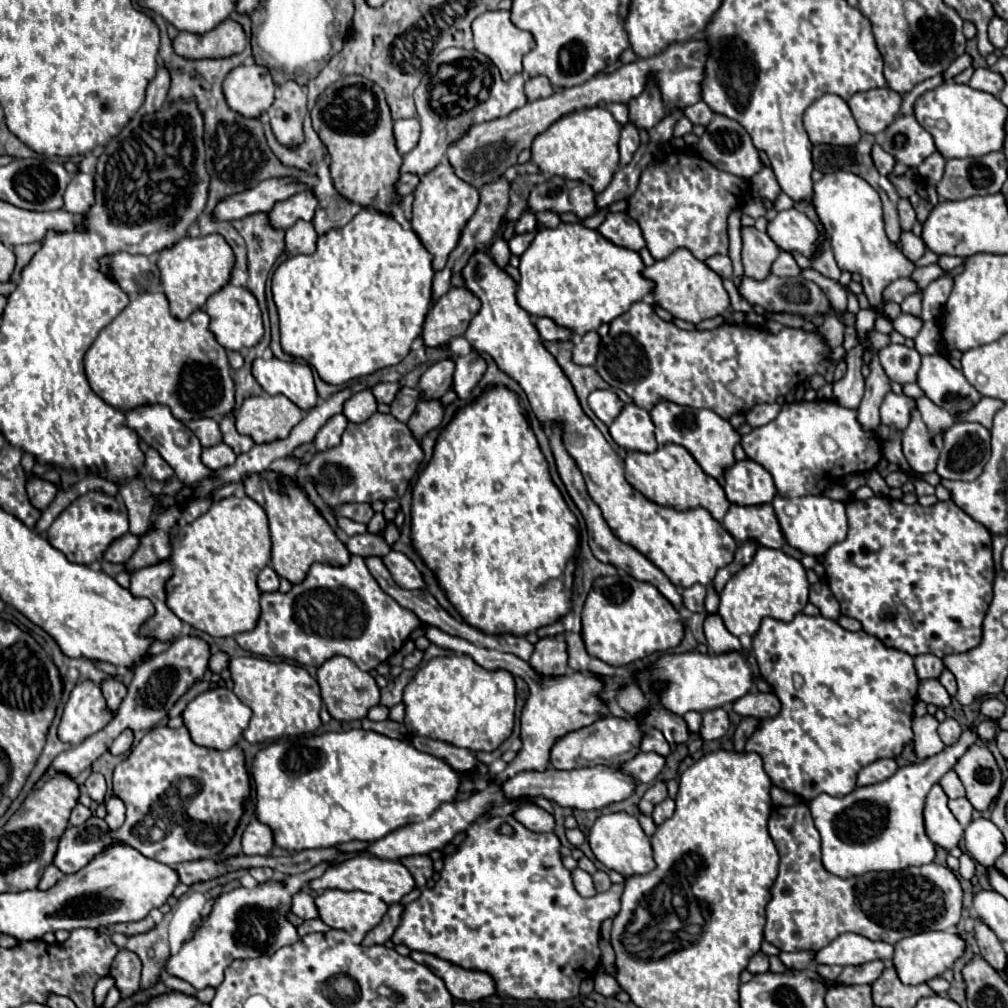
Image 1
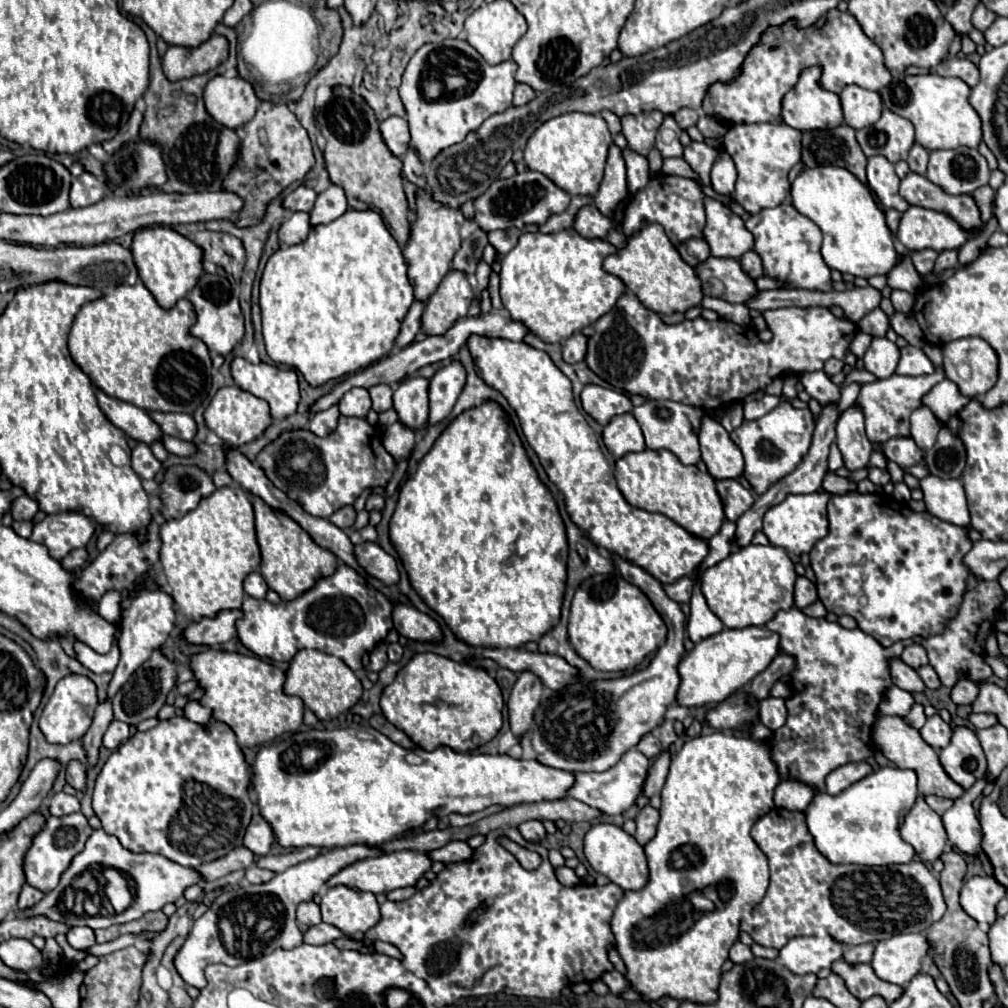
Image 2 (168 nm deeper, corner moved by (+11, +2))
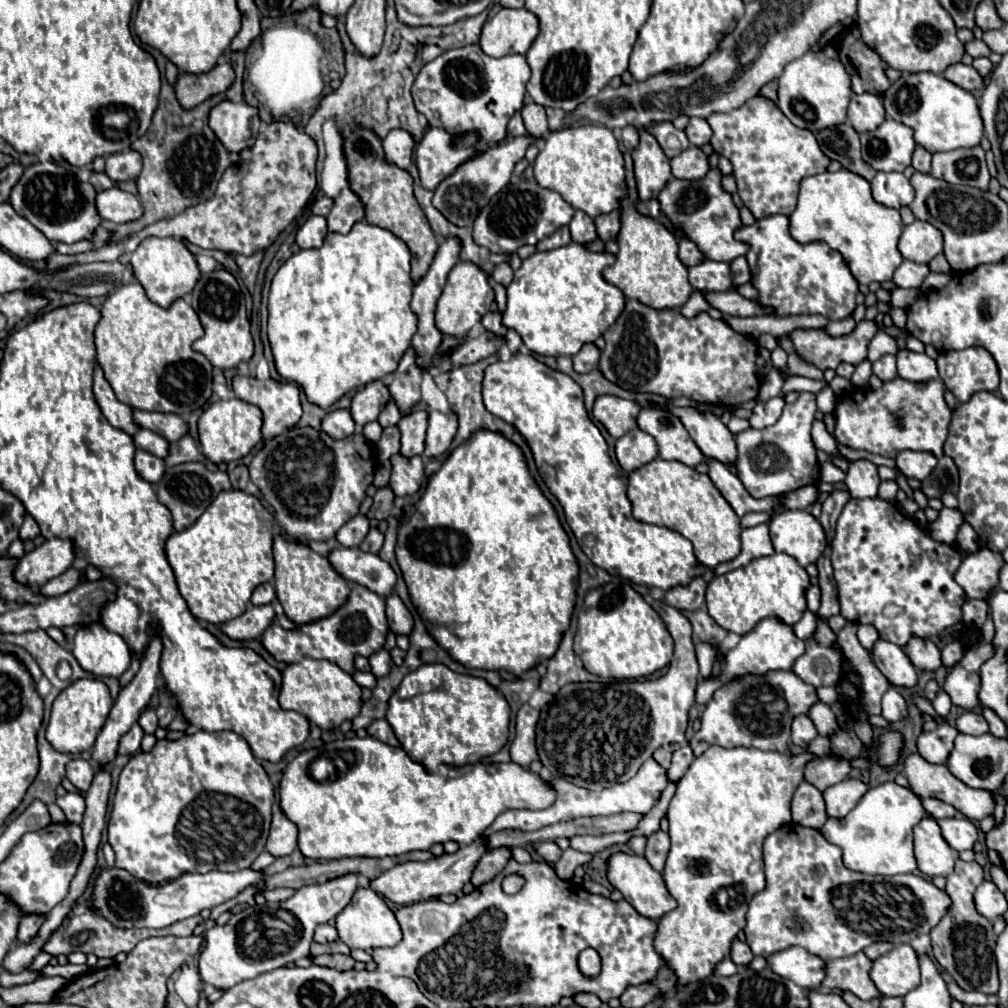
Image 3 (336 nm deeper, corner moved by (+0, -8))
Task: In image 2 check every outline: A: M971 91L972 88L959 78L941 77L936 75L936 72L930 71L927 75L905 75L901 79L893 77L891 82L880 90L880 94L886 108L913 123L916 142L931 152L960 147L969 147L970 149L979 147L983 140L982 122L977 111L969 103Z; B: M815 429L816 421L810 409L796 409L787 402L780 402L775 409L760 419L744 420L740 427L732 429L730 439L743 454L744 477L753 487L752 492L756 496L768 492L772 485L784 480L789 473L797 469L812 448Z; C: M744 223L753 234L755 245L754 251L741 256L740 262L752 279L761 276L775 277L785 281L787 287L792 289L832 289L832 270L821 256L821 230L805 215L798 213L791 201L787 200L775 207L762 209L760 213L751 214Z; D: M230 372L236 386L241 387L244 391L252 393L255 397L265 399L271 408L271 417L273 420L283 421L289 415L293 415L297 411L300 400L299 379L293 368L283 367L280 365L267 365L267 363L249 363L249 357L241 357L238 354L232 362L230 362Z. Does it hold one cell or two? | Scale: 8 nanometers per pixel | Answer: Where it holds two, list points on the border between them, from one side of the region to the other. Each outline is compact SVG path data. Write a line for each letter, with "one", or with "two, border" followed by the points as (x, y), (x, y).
A: one
B: one
C: two, border (754, 249), (762, 261), (765, 275)
D: one

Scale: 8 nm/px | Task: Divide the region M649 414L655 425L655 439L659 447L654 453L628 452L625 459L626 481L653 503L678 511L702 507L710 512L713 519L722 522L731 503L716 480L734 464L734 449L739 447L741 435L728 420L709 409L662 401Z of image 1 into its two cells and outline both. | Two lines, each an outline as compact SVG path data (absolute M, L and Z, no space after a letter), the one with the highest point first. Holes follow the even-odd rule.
M662 401L657 403L649 414L655 425L655 439L659 446L675 443L684 447L692 458L696 459L696 463L706 475L718 480L725 475L727 467L734 464L734 449L739 447L741 435L728 420L723 419L714 411Z
M675 443L659 446L654 453L630 451L625 459L625 479L636 491L663 507L672 507L678 511L686 511L702 507L707 509L713 519L722 522L728 508L728 498L717 479L706 475L696 463L696 459L684 447Z

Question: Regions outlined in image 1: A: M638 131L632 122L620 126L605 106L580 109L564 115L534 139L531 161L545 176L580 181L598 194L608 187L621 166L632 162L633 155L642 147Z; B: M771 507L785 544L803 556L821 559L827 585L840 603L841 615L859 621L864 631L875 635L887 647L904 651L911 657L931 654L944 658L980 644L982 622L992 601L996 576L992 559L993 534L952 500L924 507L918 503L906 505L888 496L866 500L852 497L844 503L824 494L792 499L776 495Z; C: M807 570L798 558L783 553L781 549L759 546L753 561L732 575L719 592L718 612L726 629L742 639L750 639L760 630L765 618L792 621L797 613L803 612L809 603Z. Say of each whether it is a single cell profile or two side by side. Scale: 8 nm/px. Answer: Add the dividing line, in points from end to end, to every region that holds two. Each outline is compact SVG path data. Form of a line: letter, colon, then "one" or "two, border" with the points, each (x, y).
A: two, border (621, 126), (618, 141), (618, 164), (620, 166)
B: two, border (846, 503), (844, 505), (847, 522), (845, 537), (836, 542), (821, 559)
C: one

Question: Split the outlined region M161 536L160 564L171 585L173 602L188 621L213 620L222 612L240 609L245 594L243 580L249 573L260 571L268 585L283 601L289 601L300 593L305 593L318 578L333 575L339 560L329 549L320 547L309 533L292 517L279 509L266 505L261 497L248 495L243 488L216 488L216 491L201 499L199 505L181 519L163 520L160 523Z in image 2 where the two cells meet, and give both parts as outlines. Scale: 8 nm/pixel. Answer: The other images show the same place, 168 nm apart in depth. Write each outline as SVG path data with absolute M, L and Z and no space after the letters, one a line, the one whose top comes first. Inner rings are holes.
M216 488L216 491L201 499L199 505L181 519L163 520L160 523L160 564L171 585L173 602L188 621L213 620L222 612L240 609L245 594L243 580L249 573L260 570L260 548L256 538L254 510L250 496L243 488Z
M252 494L249 496L254 510L256 538L260 548L259 571L268 585L268 590L278 593L283 601L289 601L309 590L318 578L333 575L339 560L329 549L317 545L309 533L287 513L266 505L261 497Z

